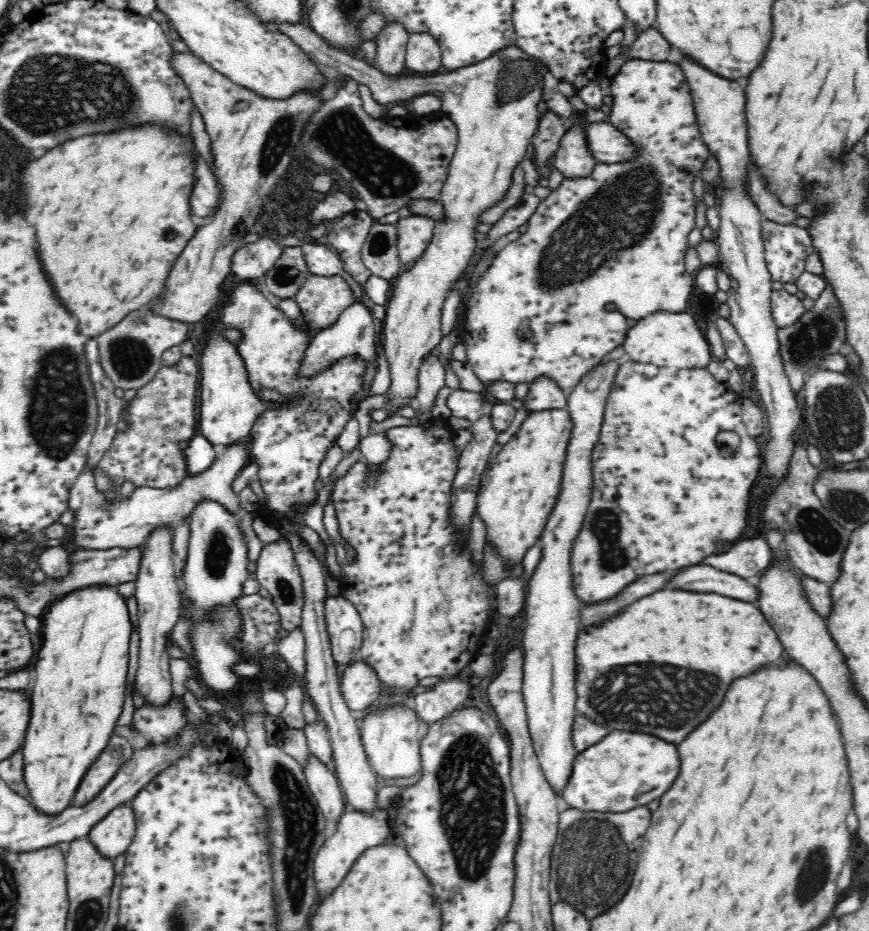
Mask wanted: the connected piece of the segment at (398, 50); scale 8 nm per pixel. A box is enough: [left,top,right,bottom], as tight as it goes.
[375,20,409,76]

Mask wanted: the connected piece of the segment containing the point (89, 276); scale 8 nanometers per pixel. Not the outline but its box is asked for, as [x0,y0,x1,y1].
[19,124,200,336]

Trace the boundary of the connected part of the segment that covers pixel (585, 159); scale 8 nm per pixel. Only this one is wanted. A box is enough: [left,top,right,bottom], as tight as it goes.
[553,109,597,180]

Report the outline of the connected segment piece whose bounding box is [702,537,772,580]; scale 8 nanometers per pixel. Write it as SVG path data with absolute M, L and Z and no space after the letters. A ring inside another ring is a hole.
M761 537L741 539L728 546L724 554L714 554L702 561L718 570L736 574L746 580L755 580L772 559L772 548Z

